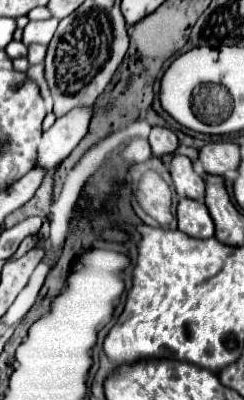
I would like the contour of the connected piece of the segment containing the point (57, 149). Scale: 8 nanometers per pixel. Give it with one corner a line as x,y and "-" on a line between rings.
75,108
67,116
57,118
55,124
41,136
33,168
43,168
49,172
63,162
87,134
89,120
91,108

